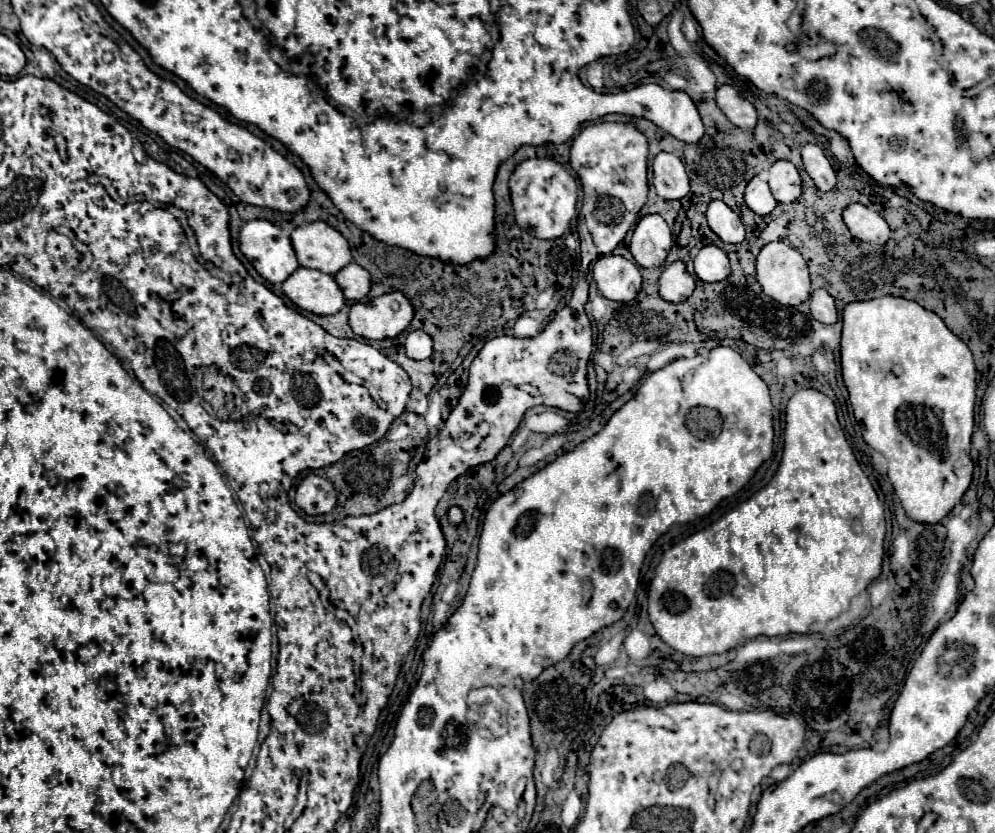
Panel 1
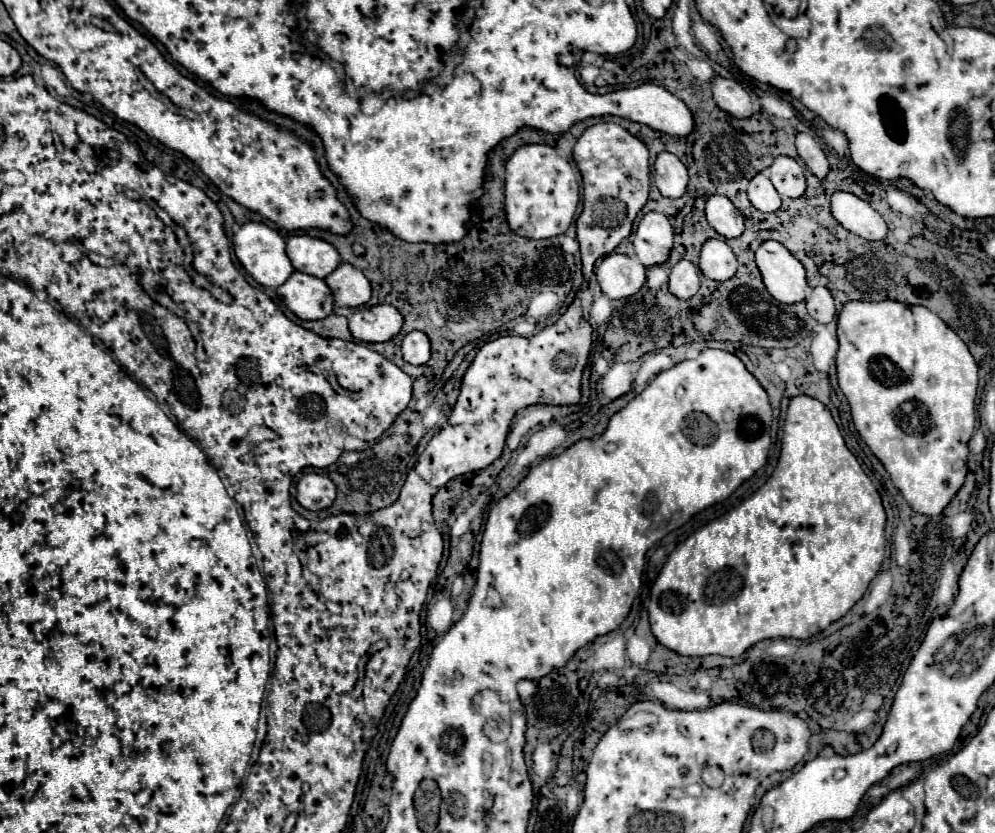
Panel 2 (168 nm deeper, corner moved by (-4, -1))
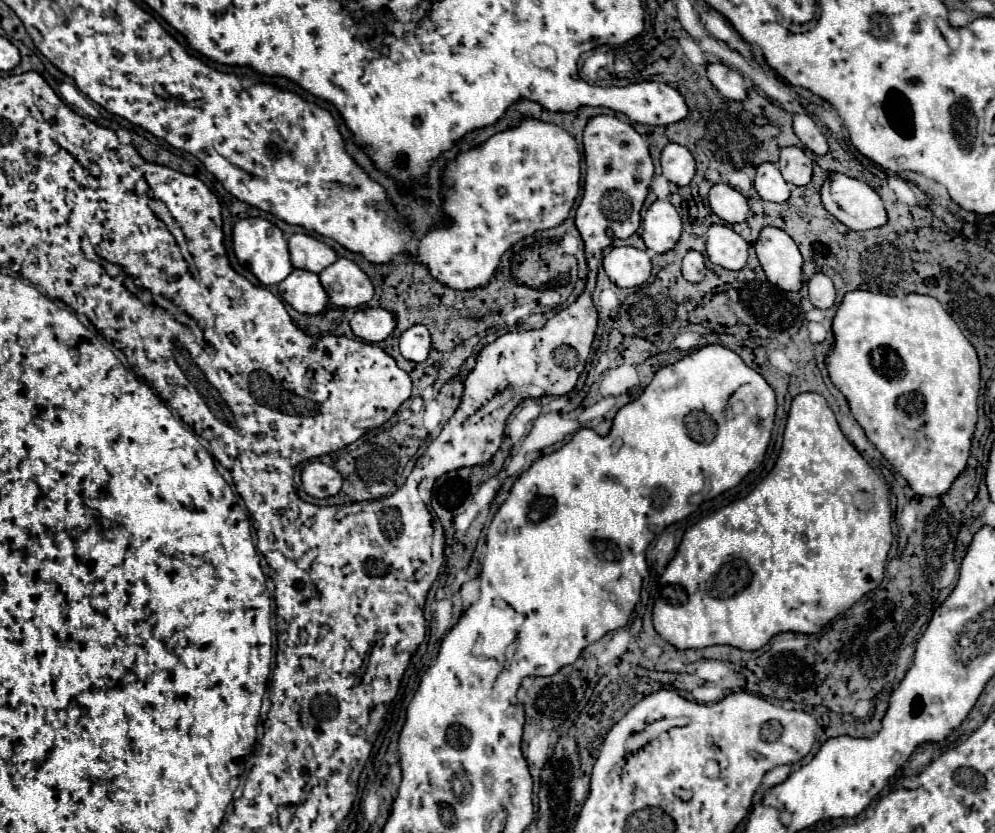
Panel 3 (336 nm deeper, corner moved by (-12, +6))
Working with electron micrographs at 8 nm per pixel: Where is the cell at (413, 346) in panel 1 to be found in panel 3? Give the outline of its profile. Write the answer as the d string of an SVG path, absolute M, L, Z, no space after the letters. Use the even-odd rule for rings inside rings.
M418 324L400 336L400 354L410 362L424 362L430 354L430 332Z

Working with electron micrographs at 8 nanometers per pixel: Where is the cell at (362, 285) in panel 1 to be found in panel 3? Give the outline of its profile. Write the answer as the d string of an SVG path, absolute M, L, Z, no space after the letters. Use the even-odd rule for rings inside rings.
M338 258L336 264L324 268L318 278L330 302L340 308L358 308L374 296L370 278L348 258Z

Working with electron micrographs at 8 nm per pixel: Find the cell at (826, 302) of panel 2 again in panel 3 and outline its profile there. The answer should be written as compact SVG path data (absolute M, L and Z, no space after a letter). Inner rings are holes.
M822 272L812 274L808 280L808 296L816 308L830 308L836 298L836 290L834 290L832 280Z

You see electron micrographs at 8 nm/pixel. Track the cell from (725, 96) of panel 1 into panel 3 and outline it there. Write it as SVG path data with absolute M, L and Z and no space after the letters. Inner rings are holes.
M714 62L708 64L708 80L714 84L714 88L730 98L730 100L744 100L746 98L746 86L744 86L744 78L740 72L728 68L722 62Z

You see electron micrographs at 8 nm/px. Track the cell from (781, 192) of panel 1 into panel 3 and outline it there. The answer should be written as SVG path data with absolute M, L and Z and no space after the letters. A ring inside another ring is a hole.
M796 146L782 148L778 166L784 180L796 186L804 186L812 178L812 160L804 154L802 148L796 148Z

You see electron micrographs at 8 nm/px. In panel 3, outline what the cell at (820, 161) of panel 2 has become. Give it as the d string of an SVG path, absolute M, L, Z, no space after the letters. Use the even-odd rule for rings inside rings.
M794 114L794 132L800 138L800 142L814 154L824 156L828 152L828 144L822 130L808 114Z

